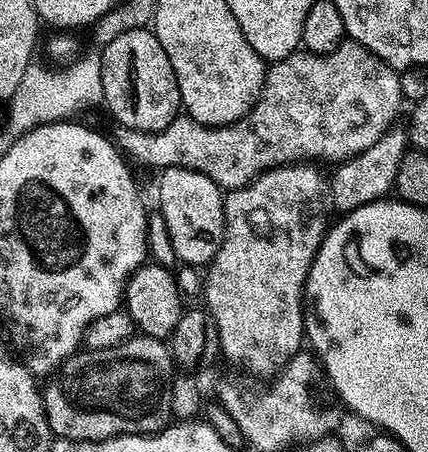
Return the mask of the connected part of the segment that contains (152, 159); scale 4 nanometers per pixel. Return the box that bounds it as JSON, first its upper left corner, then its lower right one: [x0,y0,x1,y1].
[112,40,404,192]

